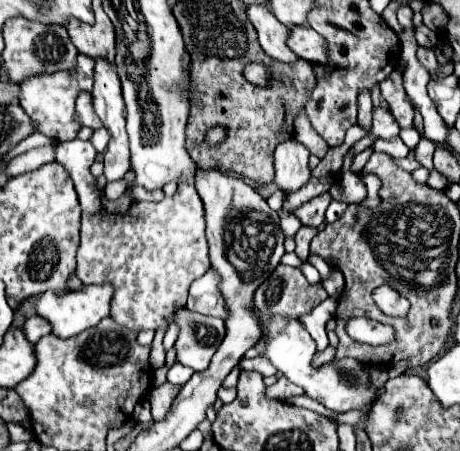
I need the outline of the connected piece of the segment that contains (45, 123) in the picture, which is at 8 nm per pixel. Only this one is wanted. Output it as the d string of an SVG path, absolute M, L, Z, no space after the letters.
M79 55L75 71L57 71L51 75L35 75L21 83L21 97L19 97L21 107L37 123L39 131L45 137L55 139L55 141L71 141L77 137L81 125L75 123L75 99L81 91L91 93L93 67L95 67L95 59L87 55Z

